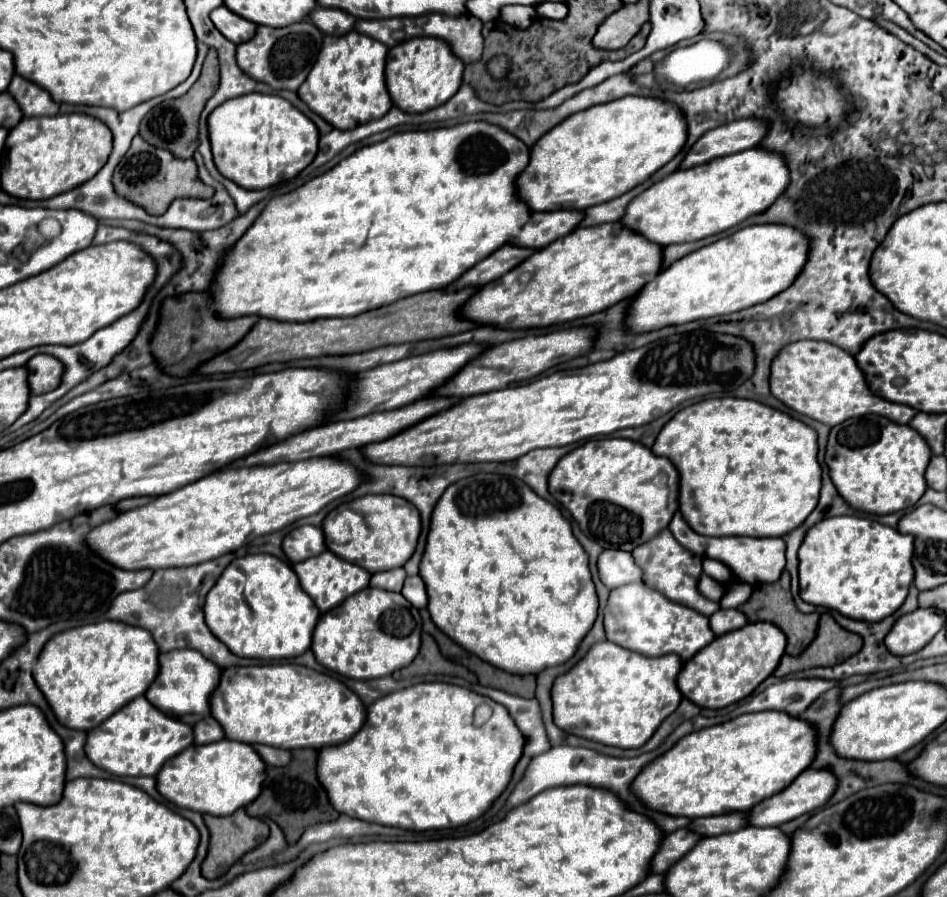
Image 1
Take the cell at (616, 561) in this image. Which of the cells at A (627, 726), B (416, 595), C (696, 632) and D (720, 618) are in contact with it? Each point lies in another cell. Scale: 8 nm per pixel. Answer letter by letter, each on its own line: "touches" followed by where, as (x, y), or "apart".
A: apart
B: apart
C: touches (625, 584)
D: apart

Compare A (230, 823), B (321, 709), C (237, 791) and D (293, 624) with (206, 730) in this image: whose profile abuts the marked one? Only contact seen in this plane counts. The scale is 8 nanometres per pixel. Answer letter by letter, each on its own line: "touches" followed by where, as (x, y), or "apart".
A: apart
B: touches (219, 725)
C: touches (209, 742)
D: apart

